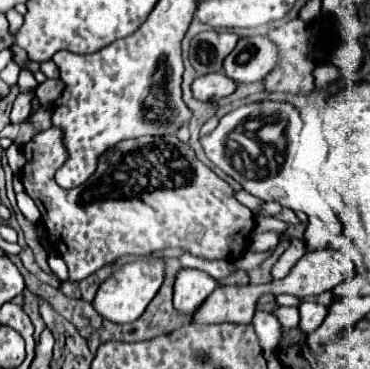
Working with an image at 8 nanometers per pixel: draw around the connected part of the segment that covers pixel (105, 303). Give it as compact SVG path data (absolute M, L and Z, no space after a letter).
M144 258L144 260L132 260L120 268L116 268L98 288L98 294L94 298L94 308L96 312L110 322L116 324L128 324L134 322L138 316L142 316L142 312L146 310L146 306L152 302L152 298L156 296L156 292L160 290L162 282L164 282L164 272L166 264L162 258Z

